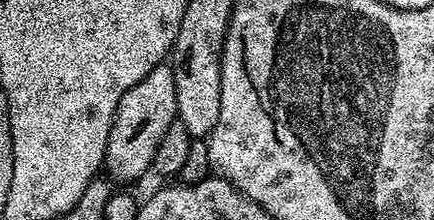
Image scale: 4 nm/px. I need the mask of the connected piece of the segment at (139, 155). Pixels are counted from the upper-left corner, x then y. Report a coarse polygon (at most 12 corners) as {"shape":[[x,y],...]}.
{"shape":[[158,64],[113,114],[103,170],[150,173],[176,119],[173,69]]}

